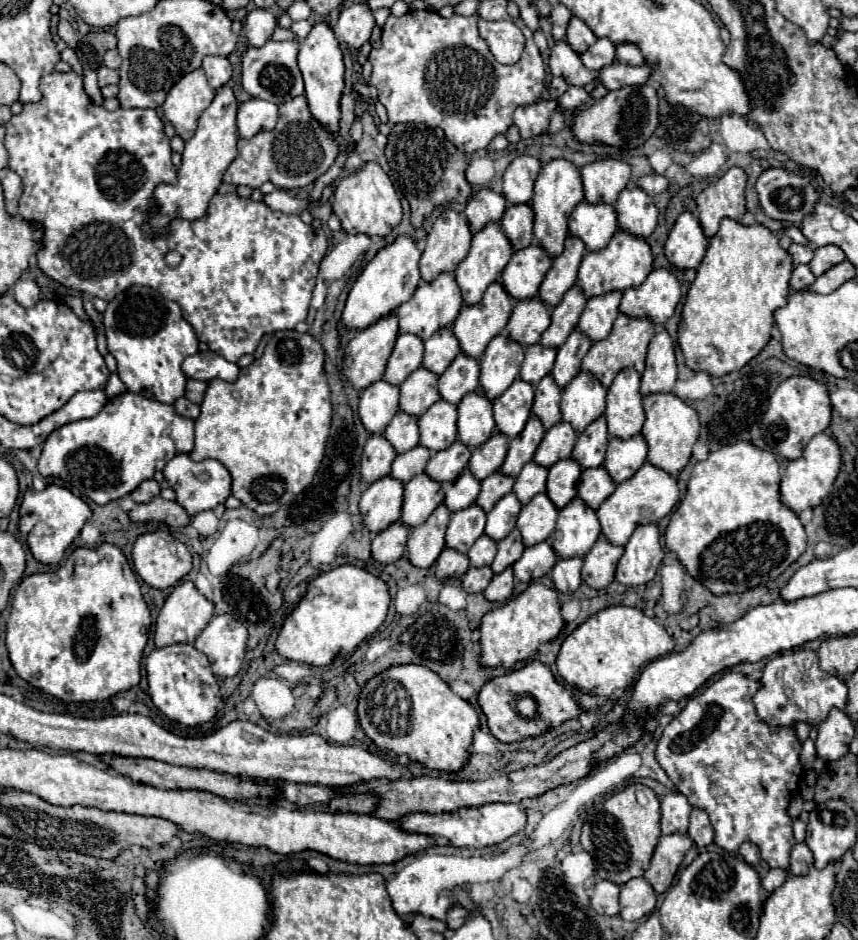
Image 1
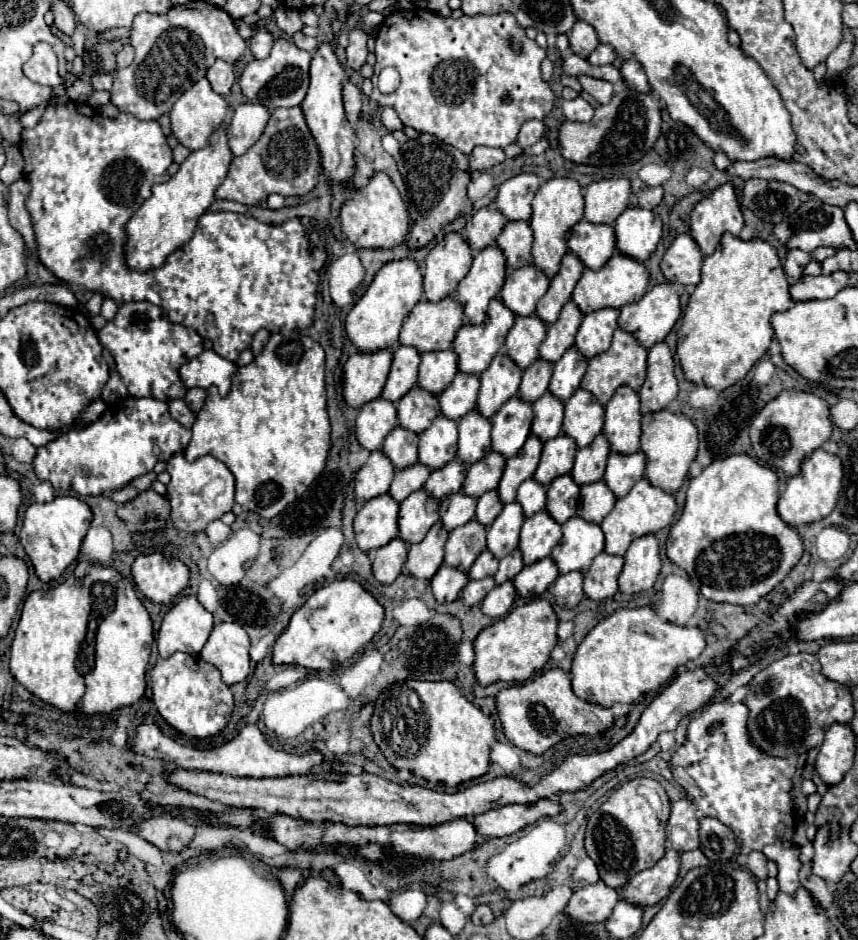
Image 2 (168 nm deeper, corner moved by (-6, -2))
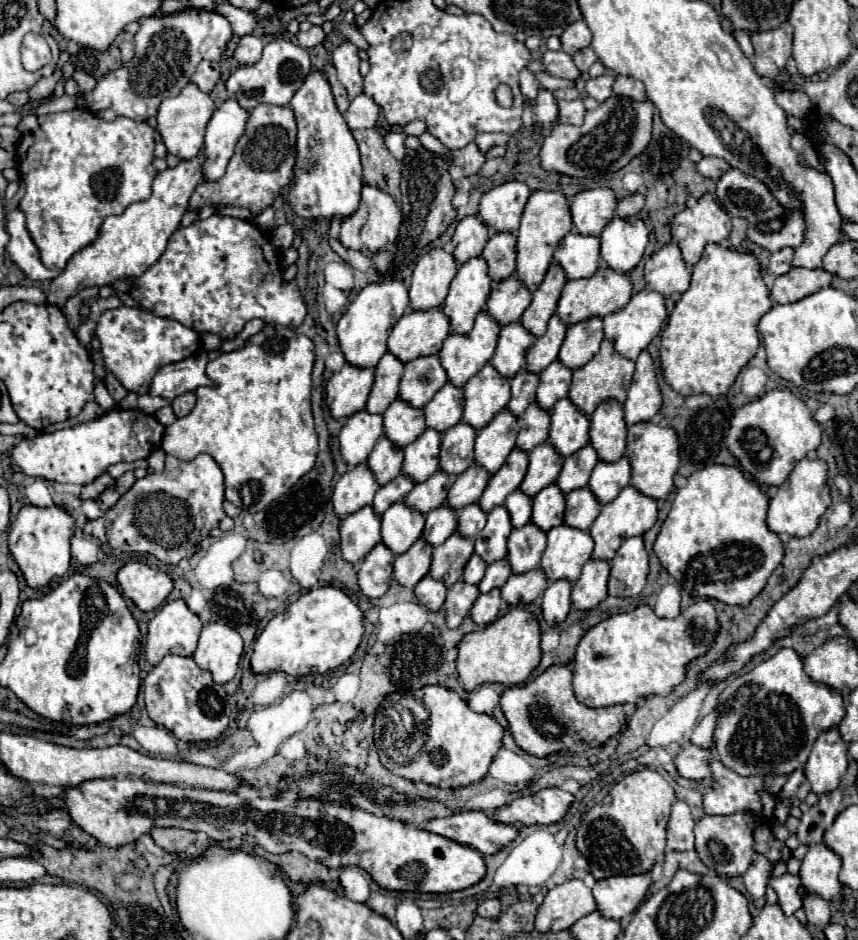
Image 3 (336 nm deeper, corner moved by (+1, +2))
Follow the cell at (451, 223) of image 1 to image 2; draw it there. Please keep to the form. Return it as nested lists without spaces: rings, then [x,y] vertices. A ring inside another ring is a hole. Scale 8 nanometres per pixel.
[[[449,233],[429,251],[423,267],[423,289],[427,301],[441,301],[455,293],[459,281],[469,273],[471,247],[459,233]]]

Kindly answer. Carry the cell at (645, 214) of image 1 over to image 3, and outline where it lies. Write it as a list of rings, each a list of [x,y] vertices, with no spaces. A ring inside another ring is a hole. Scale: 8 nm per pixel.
[[[614,217],[600,233],[600,255],[610,269],[628,273],[634,269],[648,245],[648,227],[640,217]]]

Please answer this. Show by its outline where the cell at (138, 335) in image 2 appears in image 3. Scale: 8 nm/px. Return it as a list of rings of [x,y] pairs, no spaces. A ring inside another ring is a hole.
[[[128,305],[104,311],[96,327],[96,337],[102,347],[104,367],[114,373],[126,391],[136,395],[150,393],[152,379],[164,365],[182,361],[200,349],[200,335],[194,329]]]

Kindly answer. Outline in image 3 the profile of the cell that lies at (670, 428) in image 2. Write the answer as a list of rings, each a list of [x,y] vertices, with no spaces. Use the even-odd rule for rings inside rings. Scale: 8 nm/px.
[[[652,421],[634,423],[628,427],[628,449],[626,457],[630,457],[632,465],[632,479],[630,485],[636,487],[640,493],[652,499],[666,499],[674,487],[674,473],[680,465],[680,445],[678,433],[672,427],[662,427]]]

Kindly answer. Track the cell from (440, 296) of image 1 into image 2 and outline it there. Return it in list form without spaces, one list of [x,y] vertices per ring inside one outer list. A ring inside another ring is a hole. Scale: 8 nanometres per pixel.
[[[447,297],[439,303],[431,303],[431,301],[419,301],[413,311],[409,313],[409,317],[405,319],[403,327],[401,327],[401,335],[399,335],[399,343],[401,345],[413,345],[419,353],[427,353],[427,351],[443,351],[449,349],[457,329],[463,325],[463,307],[453,299]]]

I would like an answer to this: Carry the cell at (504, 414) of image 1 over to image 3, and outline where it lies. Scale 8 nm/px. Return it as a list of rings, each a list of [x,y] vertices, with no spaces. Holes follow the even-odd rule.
[[[506,407],[500,409],[494,419],[478,431],[476,447],[474,447],[474,459],[478,465],[488,469],[490,473],[496,473],[510,451],[516,445],[516,435],[520,431],[518,417],[514,417]]]

